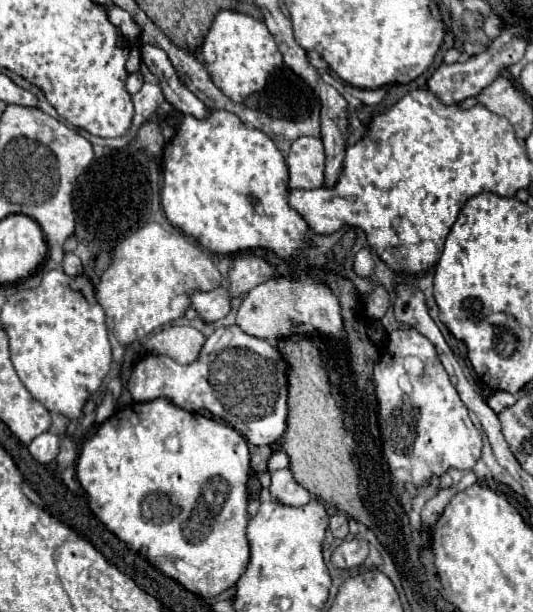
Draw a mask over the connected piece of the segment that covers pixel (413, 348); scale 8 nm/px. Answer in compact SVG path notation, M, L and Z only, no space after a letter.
M417 329L391 331L381 351L381 359L373 365L373 385L379 403L383 457L389 465L393 483L411 483L415 487L425 487L433 475L441 477L451 467L459 471L471 471L475 467L483 449L481 433L469 419L457 389L453 389L453 383L449 381L449 375L445 373L437 351L433 349L433 343L425 335L417 333Z

